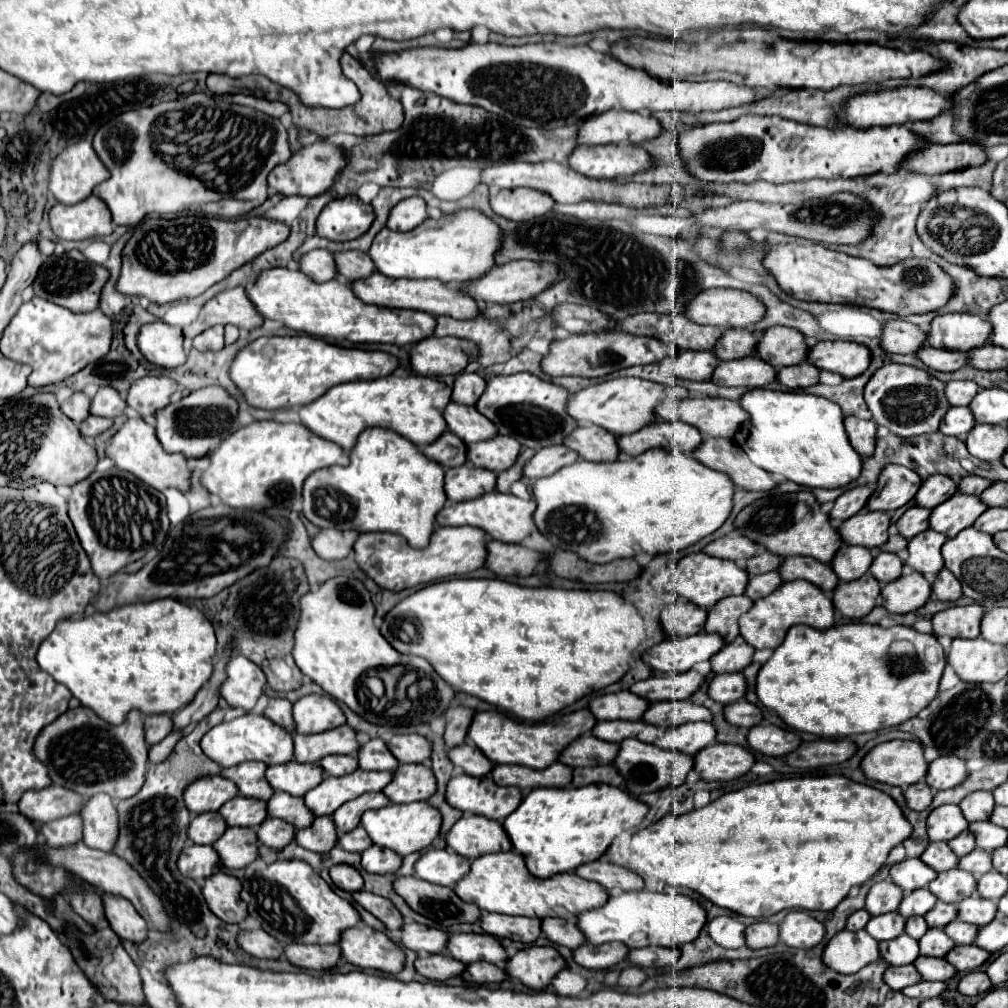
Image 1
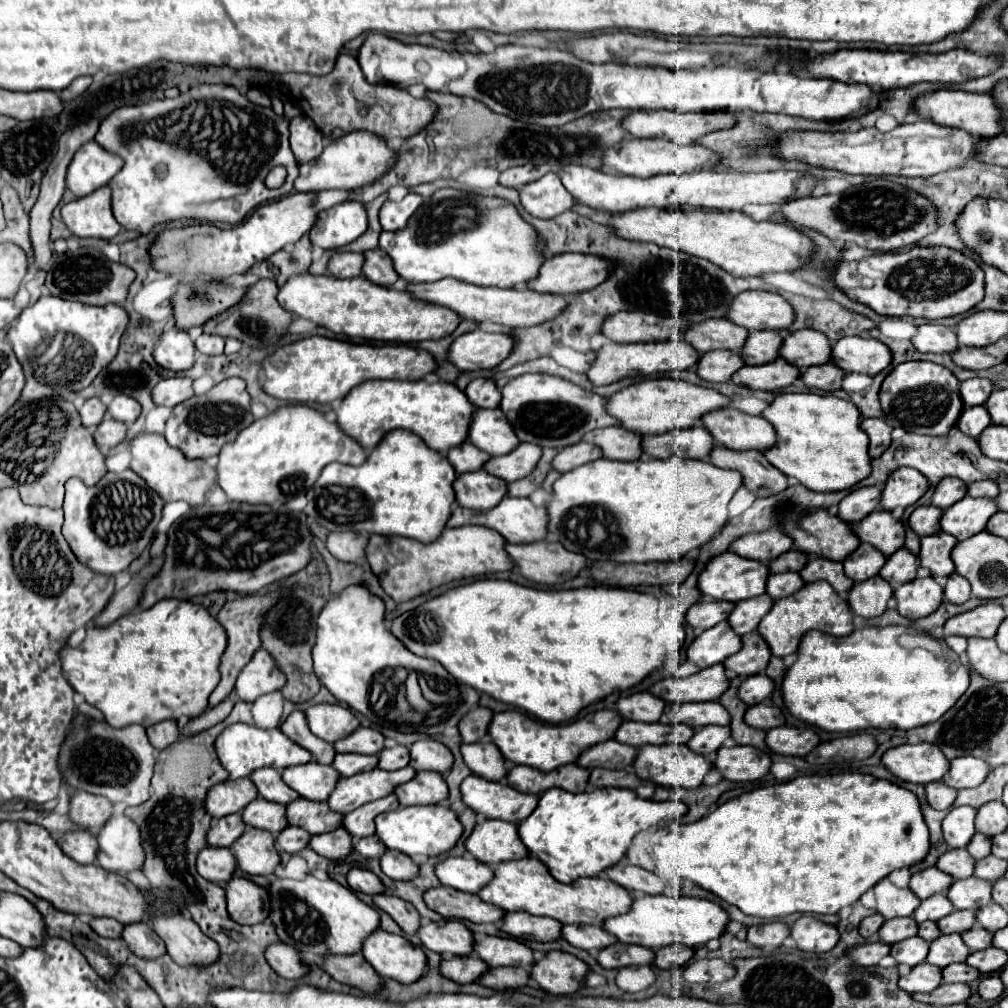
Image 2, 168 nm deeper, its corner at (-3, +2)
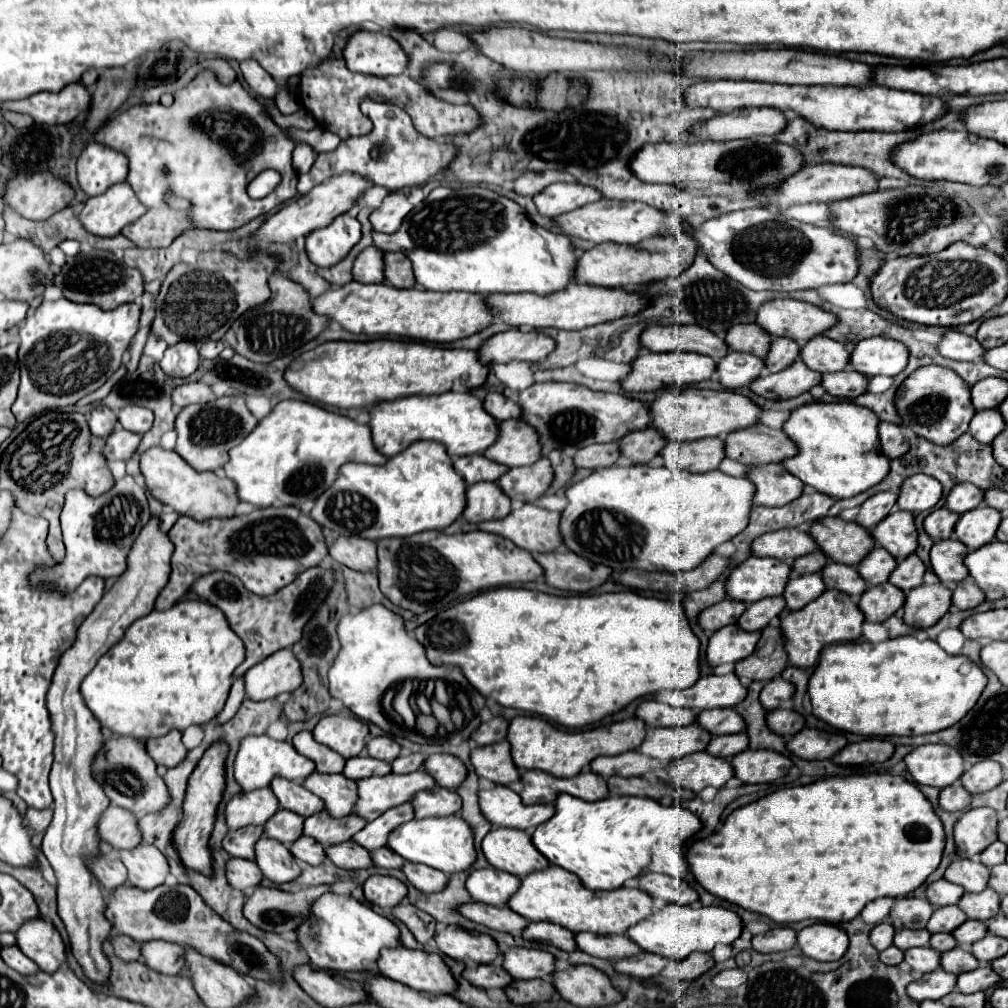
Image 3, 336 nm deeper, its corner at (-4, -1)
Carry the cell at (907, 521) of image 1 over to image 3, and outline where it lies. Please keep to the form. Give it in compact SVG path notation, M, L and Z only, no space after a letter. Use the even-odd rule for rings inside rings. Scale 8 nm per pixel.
M942 507L942 509L932 511L932 513L924 519L924 529L926 529L926 533L928 533L934 541L950 539L952 533L954 533L954 525L956 525L958 519L960 519L960 515L956 515L956 513L952 513L950 509Z

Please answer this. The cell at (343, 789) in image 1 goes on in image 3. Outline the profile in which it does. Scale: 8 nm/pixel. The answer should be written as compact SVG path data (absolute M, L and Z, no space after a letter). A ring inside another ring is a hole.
M416 771L408 775L384 775L384 777L368 777L358 781L358 803L354 807L354 815L360 815L368 821L380 817L384 811L412 801L412 797L420 791L434 789L436 781L426 771Z

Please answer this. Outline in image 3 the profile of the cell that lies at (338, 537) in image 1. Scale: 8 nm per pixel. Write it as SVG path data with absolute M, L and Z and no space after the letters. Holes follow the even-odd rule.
M338 537L334 545L330 545L330 555L356 571L374 571L378 565L376 557L376 541L362 537Z

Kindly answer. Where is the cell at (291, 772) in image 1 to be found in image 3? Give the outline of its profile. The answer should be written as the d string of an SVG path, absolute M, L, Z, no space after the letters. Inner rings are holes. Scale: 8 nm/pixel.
M312 773L306 781L304 787L308 791L312 791L314 795L318 795L320 799L324 799L326 803L326 811L332 817L346 817L352 815L352 809L358 801L358 785L356 781L344 777L342 773L338 775L320 775L320 773Z

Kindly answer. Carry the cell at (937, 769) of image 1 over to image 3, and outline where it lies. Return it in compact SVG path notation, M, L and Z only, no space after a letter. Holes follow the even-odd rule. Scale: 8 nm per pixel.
M980 761L976 765L972 765L962 777L960 783L972 793L984 793L990 791L994 787L998 787L1002 783L1002 767L996 761Z

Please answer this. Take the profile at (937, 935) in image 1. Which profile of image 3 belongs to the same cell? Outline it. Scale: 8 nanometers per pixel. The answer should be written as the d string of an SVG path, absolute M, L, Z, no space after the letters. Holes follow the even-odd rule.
M954 947L952 951L946 951L942 955L942 969L948 973L954 973L954 975L974 971L974 969L978 969L978 965L980 963L968 951L964 951L960 947Z

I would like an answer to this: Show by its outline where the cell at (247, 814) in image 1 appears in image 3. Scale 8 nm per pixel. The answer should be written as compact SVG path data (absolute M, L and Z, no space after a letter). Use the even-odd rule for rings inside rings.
M280 809L266 825L264 831L270 839L276 839L280 843L284 843L286 847L290 847L290 843L298 841L302 837L304 831L304 819L292 811Z

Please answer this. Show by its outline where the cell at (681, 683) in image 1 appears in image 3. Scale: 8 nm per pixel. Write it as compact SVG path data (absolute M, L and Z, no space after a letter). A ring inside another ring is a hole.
M728 673L700 677L696 685L684 691L658 693L658 701L664 701L672 707L688 707L700 713L714 707L736 707L744 701L746 695L748 689L740 683L740 679L734 673Z

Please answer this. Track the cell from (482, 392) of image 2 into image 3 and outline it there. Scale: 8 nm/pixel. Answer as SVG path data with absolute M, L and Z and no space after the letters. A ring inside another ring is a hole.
M488 393L484 401L484 409L496 419L496 421L508 421L520 417L522 409L518 403L506 399L502 393Z

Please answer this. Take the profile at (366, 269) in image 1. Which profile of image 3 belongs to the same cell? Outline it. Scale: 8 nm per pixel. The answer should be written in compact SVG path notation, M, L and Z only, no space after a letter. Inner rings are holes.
M386 253L384 261L386 261L386 271L384 271L386 279L394 287L410 289L416 285L416 279L412 273L412 263L404 253Z

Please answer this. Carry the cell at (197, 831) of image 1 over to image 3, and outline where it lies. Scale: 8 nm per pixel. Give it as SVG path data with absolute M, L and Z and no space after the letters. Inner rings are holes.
M244 827L238 831L230 831L224 839L224 849L234 857L256 859L256 841L264 835L262 827Z

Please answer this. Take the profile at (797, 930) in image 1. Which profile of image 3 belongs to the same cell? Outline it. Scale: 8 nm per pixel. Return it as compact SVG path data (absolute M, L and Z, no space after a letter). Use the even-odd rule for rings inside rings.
M814 923L798 933L802 953L816 961L838 961L848 949L848 935L838 925Z

